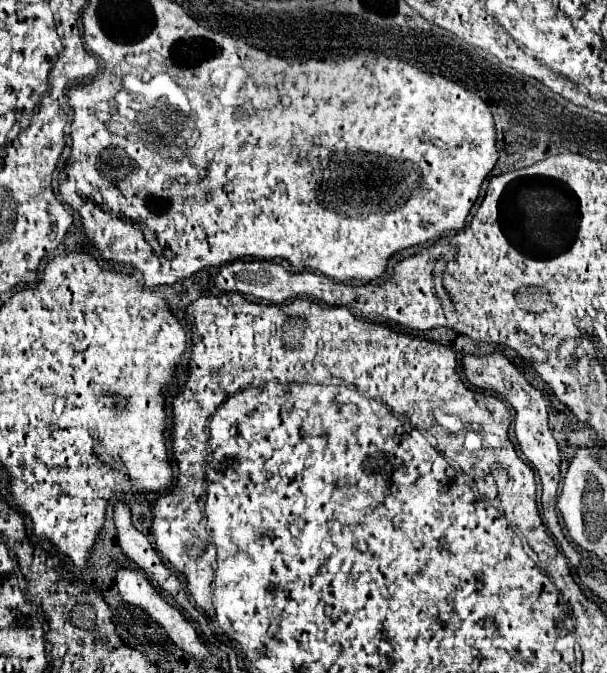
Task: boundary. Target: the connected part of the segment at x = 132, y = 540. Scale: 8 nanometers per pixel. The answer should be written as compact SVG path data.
M124 502L114 504L114 524L118 530L118 542L126 558L132 560L140 570L144 570L164 592L172 596L178 594L180 590L178 576L170 568L166 568L166 564L160 560L158 552L152 548L148 538L134 528L128 504Z

